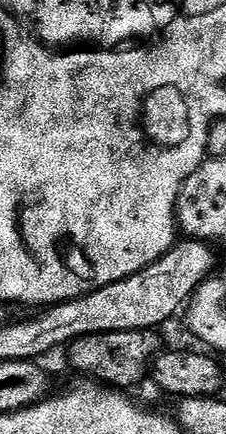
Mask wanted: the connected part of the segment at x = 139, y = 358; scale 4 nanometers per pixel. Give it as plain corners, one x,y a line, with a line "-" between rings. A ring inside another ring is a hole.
143,329
142,331
110,331
98,335
86,335
73,341
67,346
68,361
80,373
85,373
85,378
99,383
105,387
111,387
117,391
132,391
143,377
149,376
152,362
160,356
161,334
155,329

